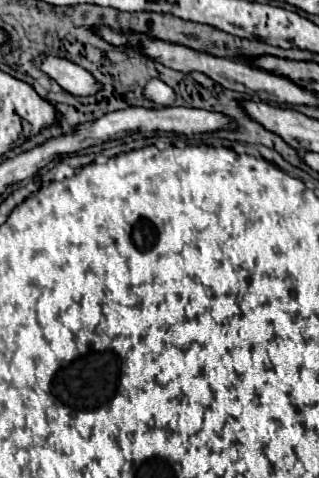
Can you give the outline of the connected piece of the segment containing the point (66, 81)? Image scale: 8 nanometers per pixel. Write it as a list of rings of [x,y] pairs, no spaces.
[[[44,57],[40,69],[72,95],[92,95],[100,89],[94,77],[76,63],[60,57]]]

